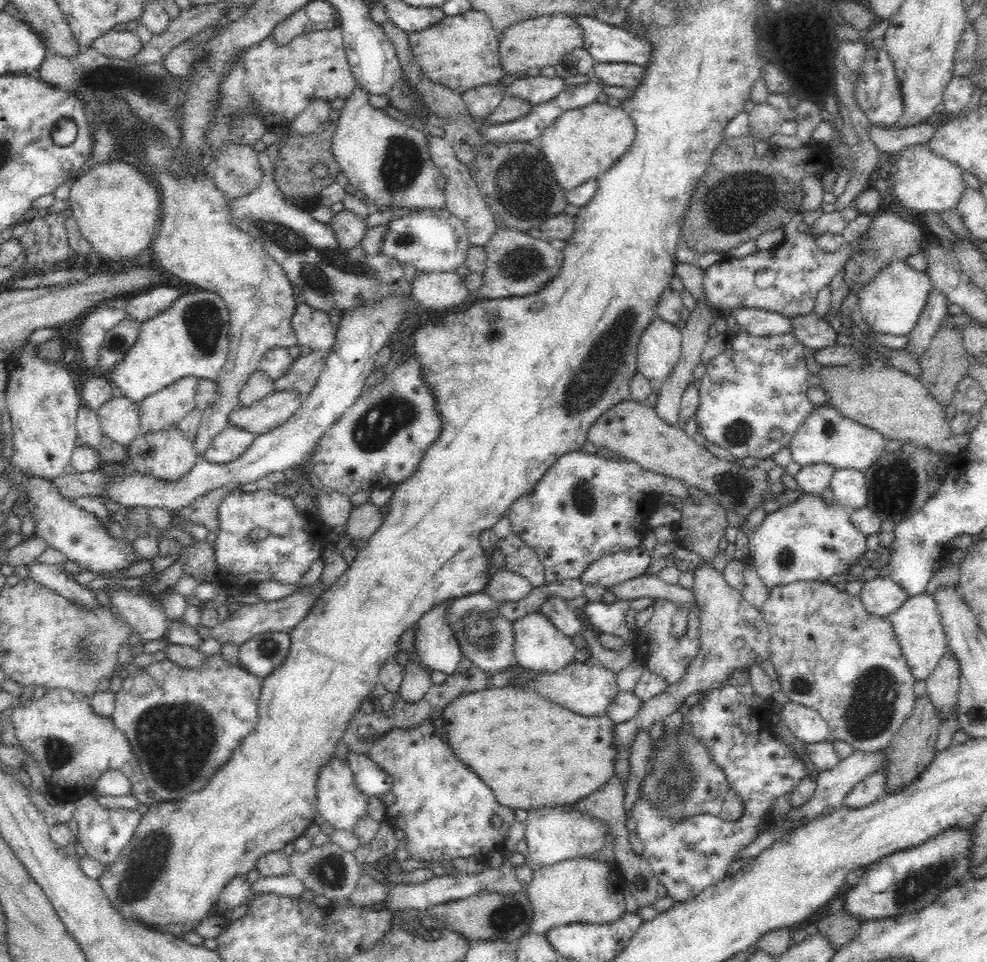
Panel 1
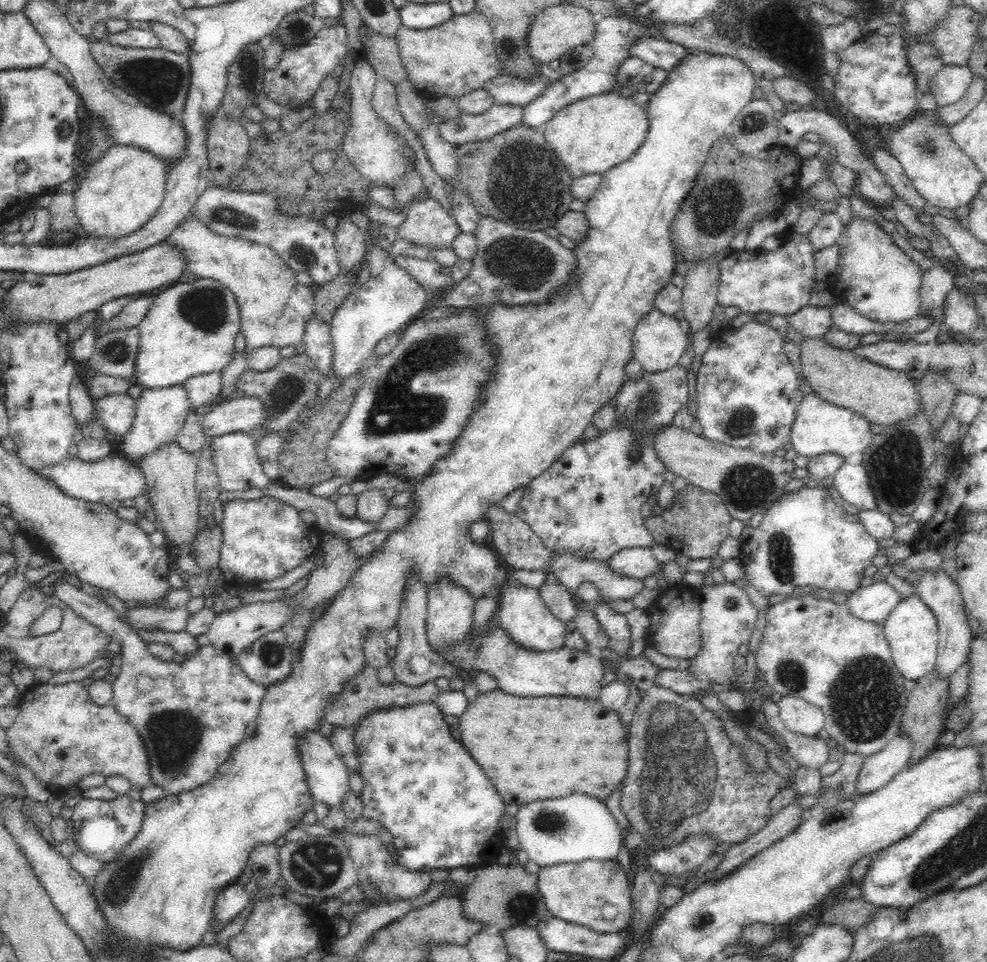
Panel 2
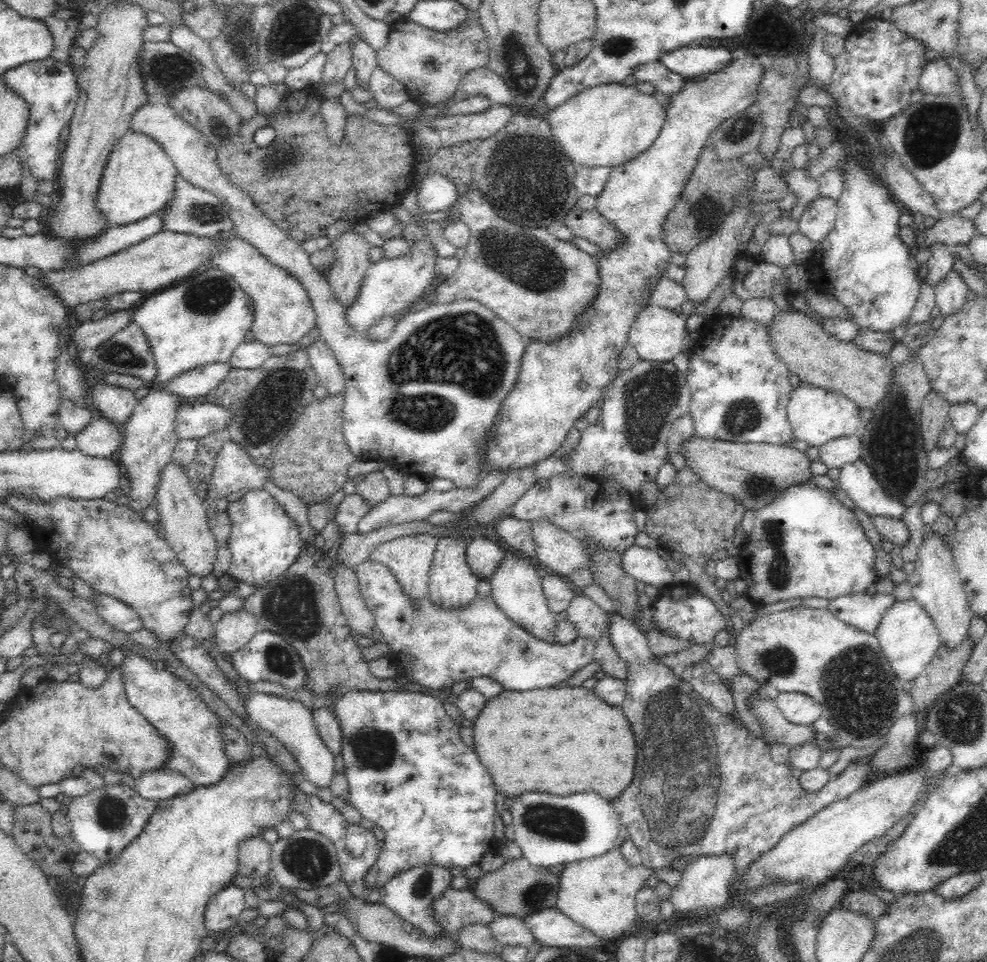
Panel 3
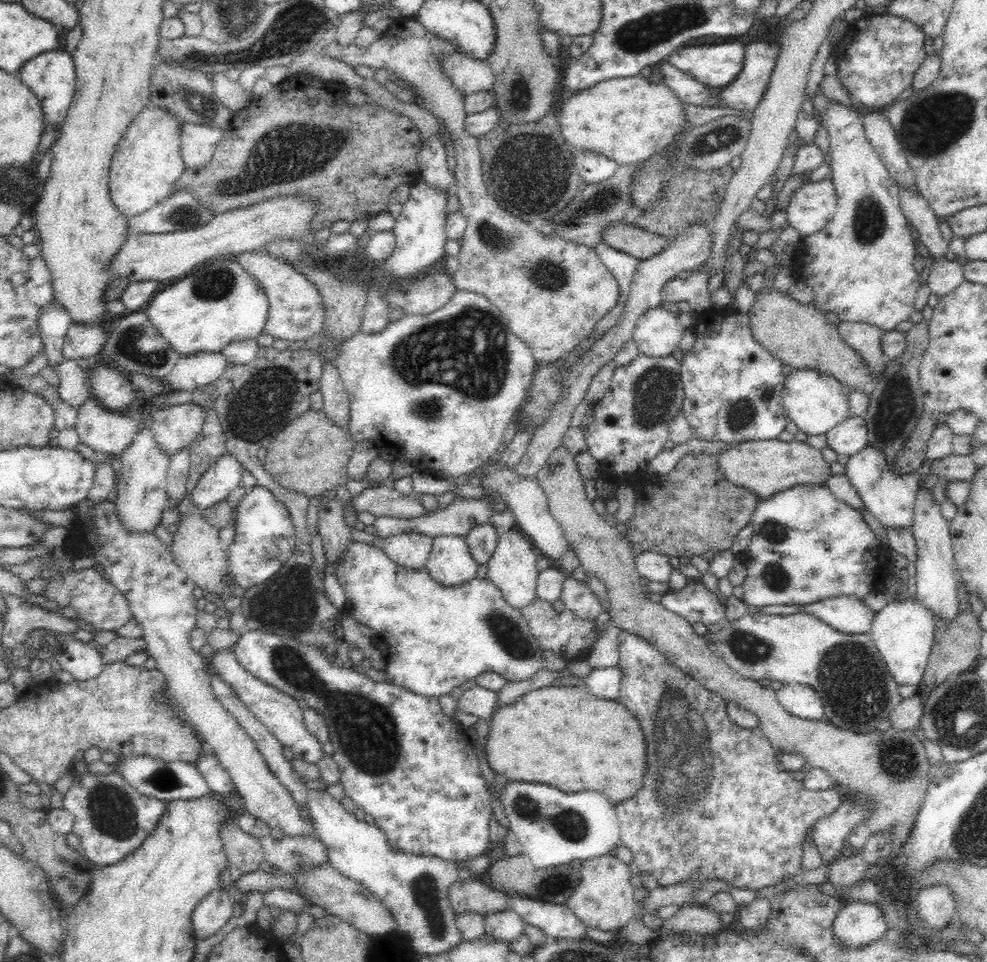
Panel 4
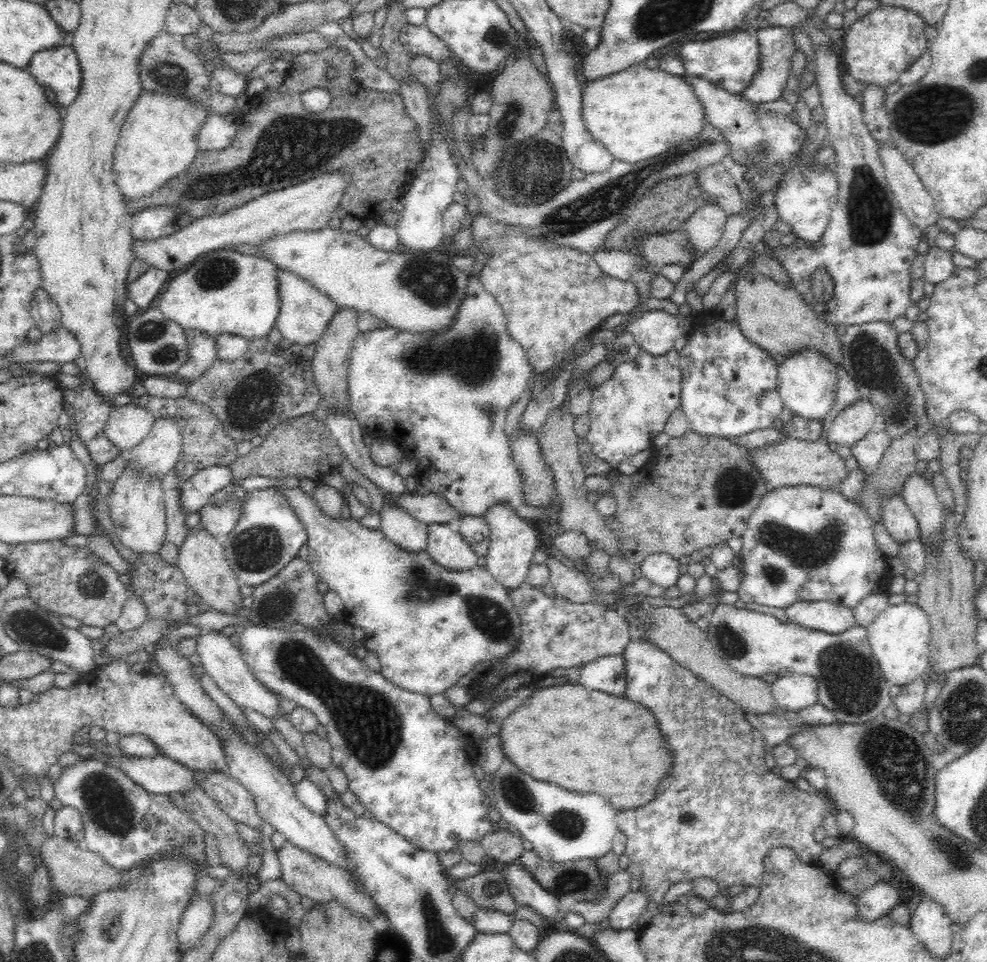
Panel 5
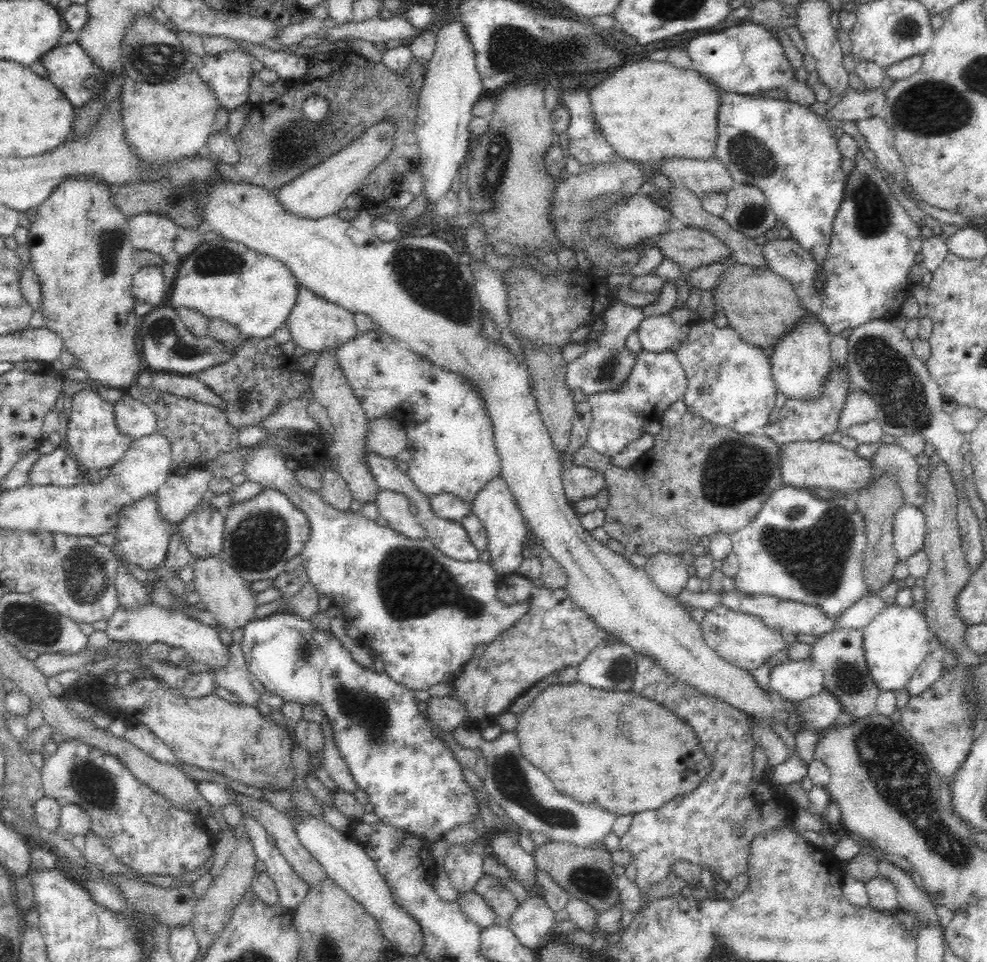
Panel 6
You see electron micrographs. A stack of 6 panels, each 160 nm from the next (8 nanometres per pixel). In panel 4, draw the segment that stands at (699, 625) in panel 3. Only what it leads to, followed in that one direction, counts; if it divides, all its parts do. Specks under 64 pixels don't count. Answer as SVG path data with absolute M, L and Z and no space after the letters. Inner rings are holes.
M688 582L679 591L669 590L659 603L664 609L686 619L690 625L701 622L706 627L724 620L725 607L703 583Z

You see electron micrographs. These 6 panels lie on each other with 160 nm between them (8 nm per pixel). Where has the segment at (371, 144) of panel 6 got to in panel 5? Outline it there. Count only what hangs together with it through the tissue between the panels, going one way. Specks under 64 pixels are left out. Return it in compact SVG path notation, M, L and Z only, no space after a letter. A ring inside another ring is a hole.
M344 171L321 174L300 184L263 194L226 213L193 220L188 226L176 230L170 236L156 240L133 238L132 260L148 263L148 268L156 267L174 275L180 270L187 269L188 264L192 264L200 255L207 252L234 250L244 244L260 246L276 235L285 235L292 231L320 230L327 226L335 214L348 184L350 175L346 175Z

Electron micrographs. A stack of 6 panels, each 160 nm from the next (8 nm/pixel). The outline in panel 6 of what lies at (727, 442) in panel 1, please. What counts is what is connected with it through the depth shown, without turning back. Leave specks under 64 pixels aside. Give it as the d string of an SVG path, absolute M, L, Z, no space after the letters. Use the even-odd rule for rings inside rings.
M699 319L689 325L689 333L687 337L682 341L680 347L676 351L678 360L684 369L687 378L687 389L684 393L683 399L687 410L694 414L698 418L702 418L705 422L718 426L720 428L726 428L733 430L737 434L746 436L748 434L757 434L760 430L769 425L769 415L775 408L775 400L777 395L777 388L773 381L771 373L771 360L766 356L760 347L748 344L732 327L718 327L712 320Z

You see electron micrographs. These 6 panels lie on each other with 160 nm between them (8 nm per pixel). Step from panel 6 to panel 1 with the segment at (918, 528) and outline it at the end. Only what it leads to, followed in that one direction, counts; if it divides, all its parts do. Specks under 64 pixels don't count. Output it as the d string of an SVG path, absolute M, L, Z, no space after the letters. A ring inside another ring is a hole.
M836 469L829 487L834 502L851 509L859 509L866 505L867 487L865 474L856 470Z

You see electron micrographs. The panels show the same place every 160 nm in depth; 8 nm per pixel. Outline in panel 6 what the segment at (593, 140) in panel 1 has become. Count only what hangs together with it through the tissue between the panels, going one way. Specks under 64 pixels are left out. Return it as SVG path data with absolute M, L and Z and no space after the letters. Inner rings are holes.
M640 60L618 67L589 91L589 97L596 124L615 156L634 162L672 157L706 159L716 150L719 89L696 70L678 70L667 60Z

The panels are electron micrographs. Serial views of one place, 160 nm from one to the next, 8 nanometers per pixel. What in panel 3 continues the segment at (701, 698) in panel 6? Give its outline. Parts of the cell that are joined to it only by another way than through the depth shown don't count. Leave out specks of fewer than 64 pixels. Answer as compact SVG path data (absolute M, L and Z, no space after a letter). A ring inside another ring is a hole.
M608 613L607 617L610 617L610 626L608 626L608 639L610 639L610 645L614 647L614 651L620 655L620 658L626 663L628 674L625 680L626 686L626 698L624 699L621 709L626 715L626 719L630 723L630 728L634 732L634 738L636 738L636 770L634 770L634 780L632 784L622 790L618 795L618 798L611 800L611 805L614 807L616 813L619 814L619 819L623 827L627 828L627 834L633 840L633 845L637 846L639 850L643 865L648 868L663 869L670 868L672 860L680 858L680 856L688 856L689 854L702 854L706 856L714 855L720 856L720 854L730 853L735 858L735 876L740 876L748 864L768 852L772 846L780 840L787 832L790 832L794 826L806 822L808 818L814 816L816 812L822 810L825 806L832 804L838 800L844 800L851 794L854 794L857 790L860 790L864 785L868 784L870 780L869 766L867 765L867 758L858 758L848 763L846 768L836 776L830 778L828 782L816 792L806 792L800 786L797 773L793 768L787 764L779 764L772 761L770 757L769 745L765 740L760 739L752 735L742 722L734 723L730 716L720 712L712 703L704 700L702 696L698 695L691 687L690 684L682 681L675 672L666 667L666 665L658 664L656 656L650 651L648 644L646 643L646 634L634 625L633 621L621 614Z

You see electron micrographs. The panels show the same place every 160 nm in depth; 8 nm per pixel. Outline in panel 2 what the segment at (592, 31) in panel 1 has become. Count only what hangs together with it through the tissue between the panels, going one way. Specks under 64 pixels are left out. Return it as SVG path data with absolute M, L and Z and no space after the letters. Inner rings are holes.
M642 36L630 46L628 56L638 57L643 62L668 72L686 56L686 47L656 36Z

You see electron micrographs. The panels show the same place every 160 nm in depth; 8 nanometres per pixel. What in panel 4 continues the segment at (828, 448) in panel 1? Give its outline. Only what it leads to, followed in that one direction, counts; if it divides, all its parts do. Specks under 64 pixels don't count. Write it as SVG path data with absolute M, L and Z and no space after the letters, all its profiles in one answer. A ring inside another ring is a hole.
M793 369L785 378L783 388L783 406L790 422L798 427L798 431L809 436L827 435L832 428L844 424L852 418L848 389L832 375L825 375L816 370Z

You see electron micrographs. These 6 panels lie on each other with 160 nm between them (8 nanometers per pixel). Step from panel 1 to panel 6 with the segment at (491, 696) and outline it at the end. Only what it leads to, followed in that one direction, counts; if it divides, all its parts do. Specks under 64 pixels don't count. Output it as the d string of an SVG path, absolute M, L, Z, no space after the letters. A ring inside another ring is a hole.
M576 680L571 684L556 682L540 692L534 700L528 704L528 708L520 715L517 715L517 724L514 728L514 733L518 737L518 745L520 745L520 752L524 758L528 758L536 768L544 770L544 774L548 774L548 778L552 780L554 788L570 798L574 798L582 804L597 804L604 810L609 810L615 816L622 816L624 814L634 814L636 812L644 812L646 810L656 810L660 806L665 805L668 800L672 800L674 796L684 796L688 792L692 792L702 778L712 770L712 759L708 755L704 755L696 733L692 731L692 727L684 721L680 721L670 709L666 709L664 705L652 701L646 697L632 693L632 692L612 692L612 690L594 690L590 686L584 686L580 681Z

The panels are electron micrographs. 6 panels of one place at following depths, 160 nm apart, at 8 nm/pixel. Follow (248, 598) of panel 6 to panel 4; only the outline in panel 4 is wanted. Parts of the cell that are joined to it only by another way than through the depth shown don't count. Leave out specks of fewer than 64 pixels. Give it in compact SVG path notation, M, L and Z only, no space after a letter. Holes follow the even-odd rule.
M186 494L185 498L174 504L178 512L177 529L172 534L171 552L176 565L182 569L187 578L200 586L205 592L214 592L222 598L227 596L226 574L229 572L227 552L219 546L218 529L215 529L203 516L202 509L192 502L191 494Z

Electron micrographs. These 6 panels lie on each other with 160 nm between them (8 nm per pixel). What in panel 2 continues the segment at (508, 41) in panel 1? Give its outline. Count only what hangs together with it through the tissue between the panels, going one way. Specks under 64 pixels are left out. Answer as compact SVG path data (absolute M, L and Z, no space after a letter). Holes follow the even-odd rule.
M573 4L550 6L540 12L528 28L528 34L526 34L528 53L541 64L548 64L552 60L559 59L567 50L592 41L595 35L596 21L597 18L588 13L588 10L573 6Z

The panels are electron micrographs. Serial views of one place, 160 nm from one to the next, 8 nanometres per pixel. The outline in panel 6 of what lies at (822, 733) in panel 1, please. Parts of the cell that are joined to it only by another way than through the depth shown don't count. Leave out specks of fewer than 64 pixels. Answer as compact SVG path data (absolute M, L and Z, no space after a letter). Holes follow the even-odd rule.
M812 659L786 660L771 669L770 689L788 702L797 703L823 690L823 672Z

